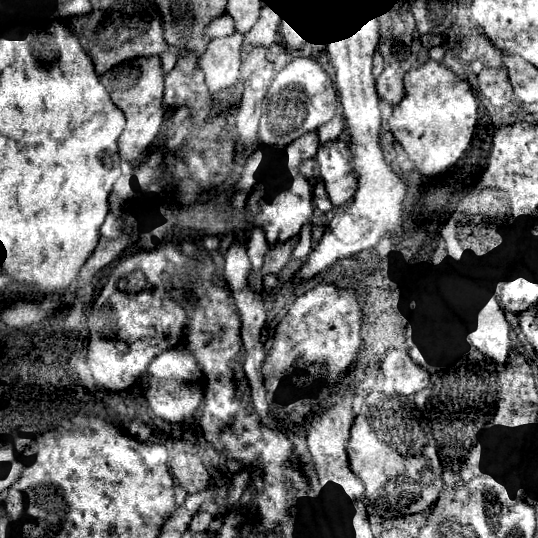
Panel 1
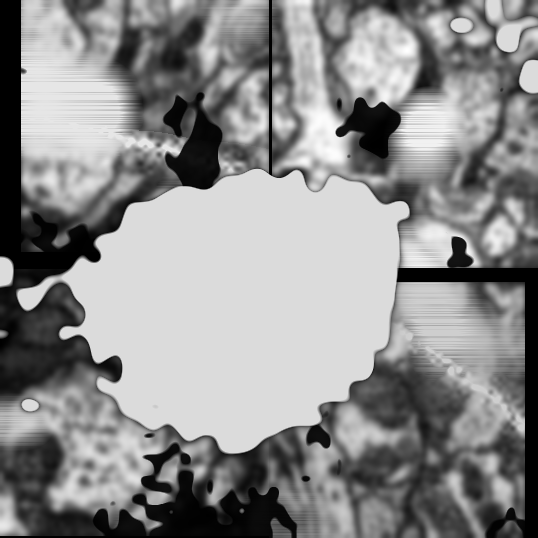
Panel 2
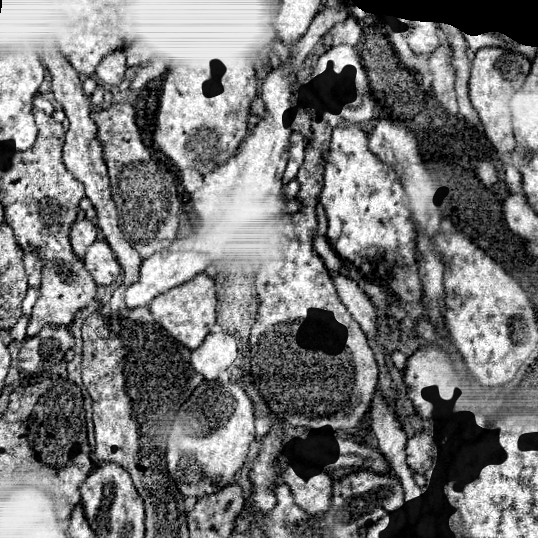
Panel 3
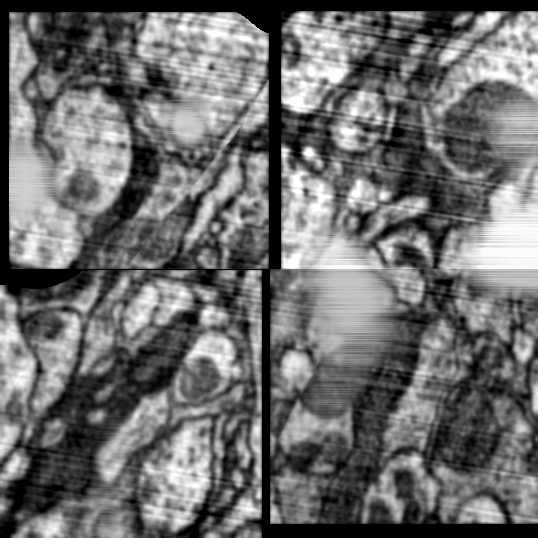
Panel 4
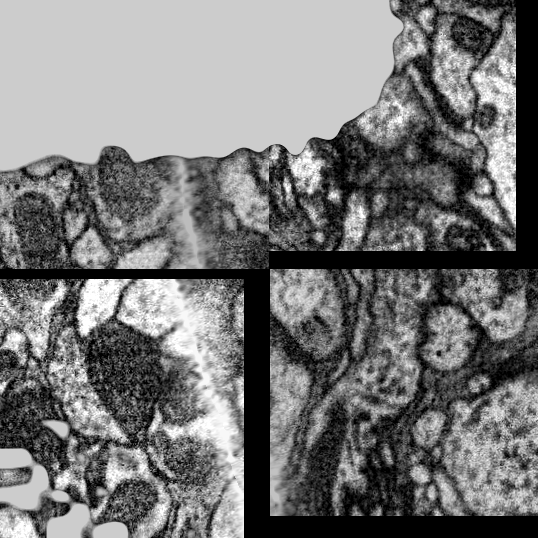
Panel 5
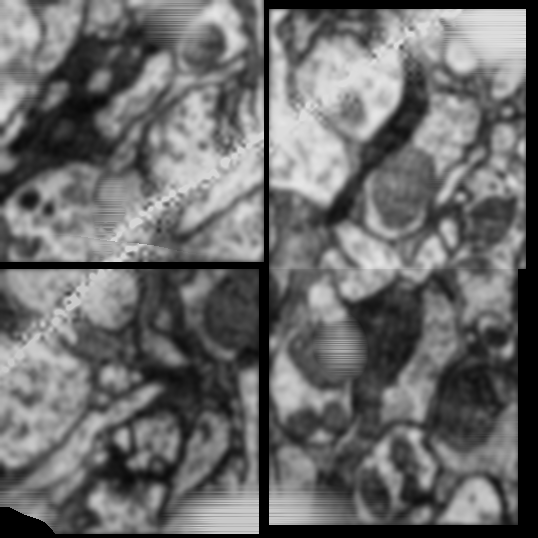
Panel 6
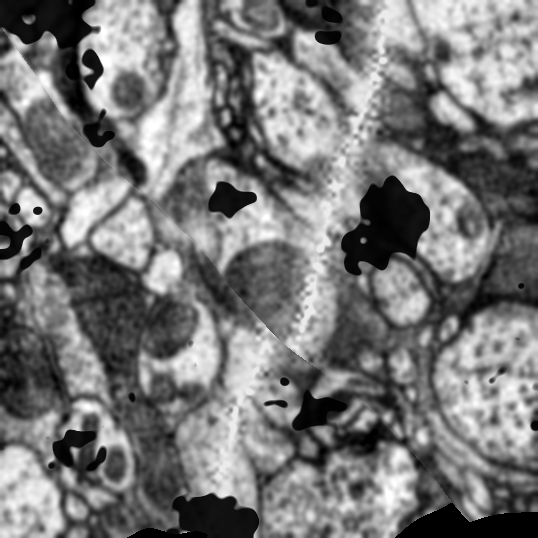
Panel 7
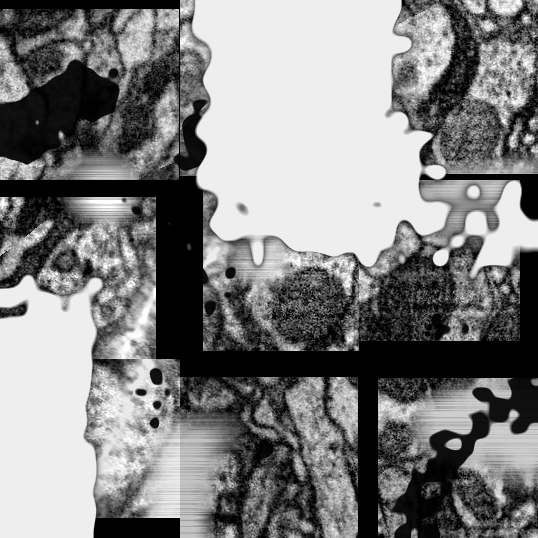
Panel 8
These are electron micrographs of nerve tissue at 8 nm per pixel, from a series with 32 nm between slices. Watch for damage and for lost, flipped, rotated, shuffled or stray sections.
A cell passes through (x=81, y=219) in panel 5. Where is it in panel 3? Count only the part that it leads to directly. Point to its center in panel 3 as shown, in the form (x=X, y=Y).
(x=82, y=234)

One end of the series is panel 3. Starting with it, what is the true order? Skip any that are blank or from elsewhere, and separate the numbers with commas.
3, 7, 4, 6, 8, 2, 1, 5

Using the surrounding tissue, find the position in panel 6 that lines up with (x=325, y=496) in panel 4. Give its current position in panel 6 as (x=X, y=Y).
(x=322, y=469)

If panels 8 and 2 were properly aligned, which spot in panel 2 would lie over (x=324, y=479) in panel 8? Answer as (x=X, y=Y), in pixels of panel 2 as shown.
(x=323, y=500)

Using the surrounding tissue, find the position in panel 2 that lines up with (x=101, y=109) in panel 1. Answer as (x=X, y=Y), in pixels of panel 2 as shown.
(x=63, y=29)

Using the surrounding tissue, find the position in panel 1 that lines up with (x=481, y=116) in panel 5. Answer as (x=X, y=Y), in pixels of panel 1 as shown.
(x=112, y=159)

